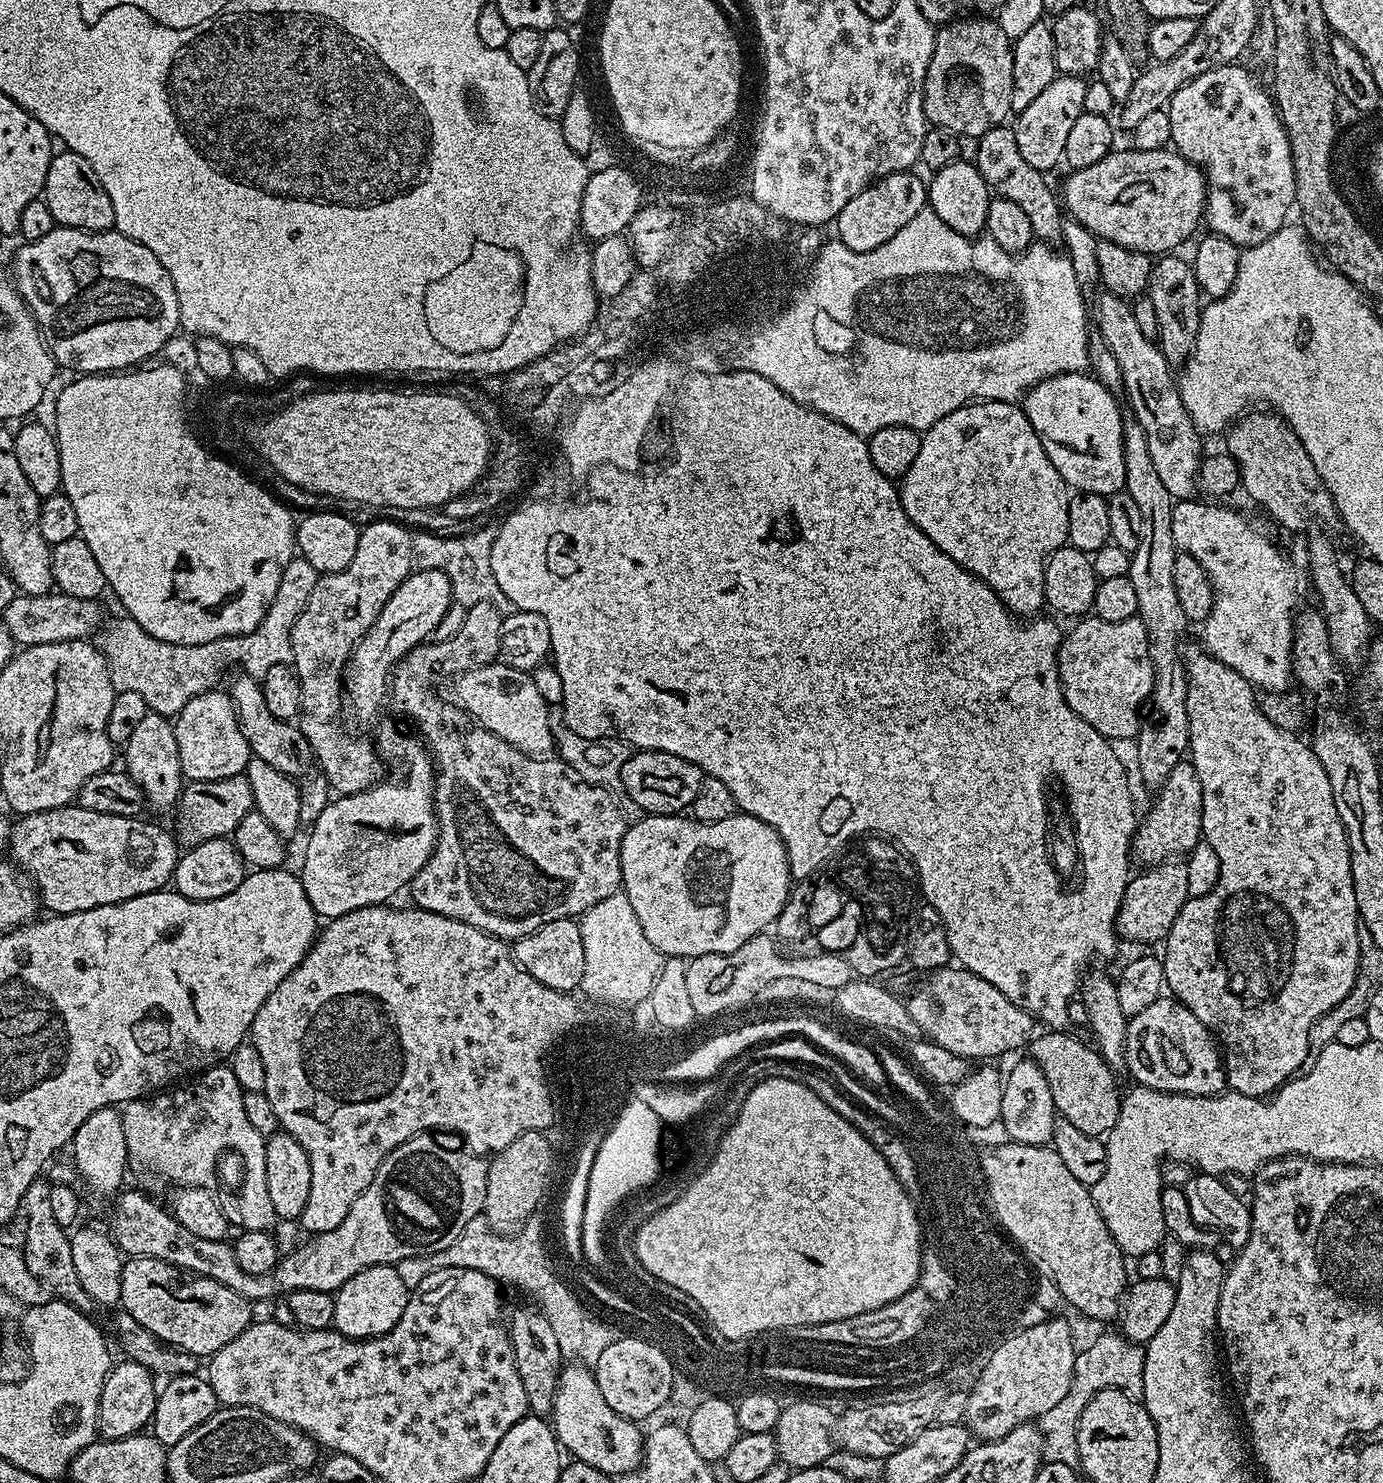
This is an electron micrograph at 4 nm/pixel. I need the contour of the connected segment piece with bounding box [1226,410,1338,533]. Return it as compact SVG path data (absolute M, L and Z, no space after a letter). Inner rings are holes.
M1272 410L1249 411L1227 429L1227 436L1226 451L1240 467L1242 492L1265 508L1286 531L1307 533L1314 526L1311 524L1337 519L1336 503L1314 462L1310 462L1306 446L1279 414Z

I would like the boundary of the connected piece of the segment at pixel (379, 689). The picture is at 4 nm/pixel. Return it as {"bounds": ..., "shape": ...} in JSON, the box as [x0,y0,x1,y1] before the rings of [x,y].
{"bounds":[342,568,453,719],"shape":[[[433,568],[413,570],[406,582],[390,594],[390,602],[382,606],[382,614],[378,614],[374,626],[370,626],[353,650],[342,680],[343,703],[352,707],[358,719],[370,719],[383,706],[384,700],[386,704],[390,696],[390,677],[396,665],[433,635],[431,632],[443,622],[448,607],[453,604],[450,578],[446,578],[442,570]]]}

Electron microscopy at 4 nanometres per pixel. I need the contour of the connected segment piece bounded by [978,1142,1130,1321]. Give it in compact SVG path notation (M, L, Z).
M1005 1143L997 1148L988 1148L978 1156L980 1171L986 1176L992 1200L996 1200L1000 1220L1016 1232L1016 1240L1020 1240L1022 1247L1028 1248L1031 1256L1036 1256L1040 1264L1046 1264L1046 1270L1065 1301L1069 1300L1074 1307L1080 1308L1082 1315L1092 1320L1115 1321L1120 1315L1130 1276L1124 1273L1126 1257L1114 1242L1102 1214L1098 1214L1089 1185L1078 1182L1078 1178L1066 1170L1055 1148L1042 1144Z

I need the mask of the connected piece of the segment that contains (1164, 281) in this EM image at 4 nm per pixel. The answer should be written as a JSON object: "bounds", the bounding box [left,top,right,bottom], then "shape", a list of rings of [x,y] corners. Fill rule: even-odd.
{"bounds":[1146,254,1202,366],"shape":[[[1180,254],[1161,255],[1150,270],[1146,295],[1150,302],[1154,302],[1154,311],[1158,317],[1158,334],[1155,339],[1166,362],[1173,366],[1184,365],[1198,342],[1202,311],[1202,293],[1191,263],[1185,257],[1183,260]]]}

